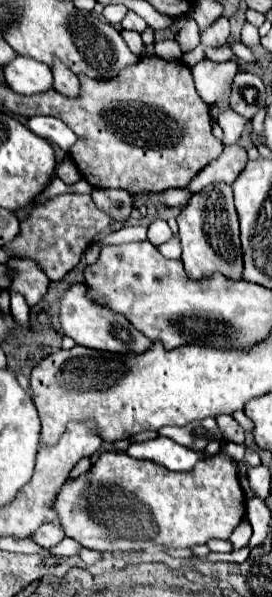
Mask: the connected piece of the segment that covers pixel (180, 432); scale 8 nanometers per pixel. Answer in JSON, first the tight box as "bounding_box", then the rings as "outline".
{"bounding_box":[159,417,227,451],"outline":[[[213,417],[189,423],[187,427],[161,427],[159,435],[169,437],[175,443],[179,443],[179,445],[183,445],[187,449],[193,449],[193,451],[203,451],[205,445],[209,441],[213,441],[213,439],[221,441],[221,445],[227,443],[227,437],[219,431]]]}

